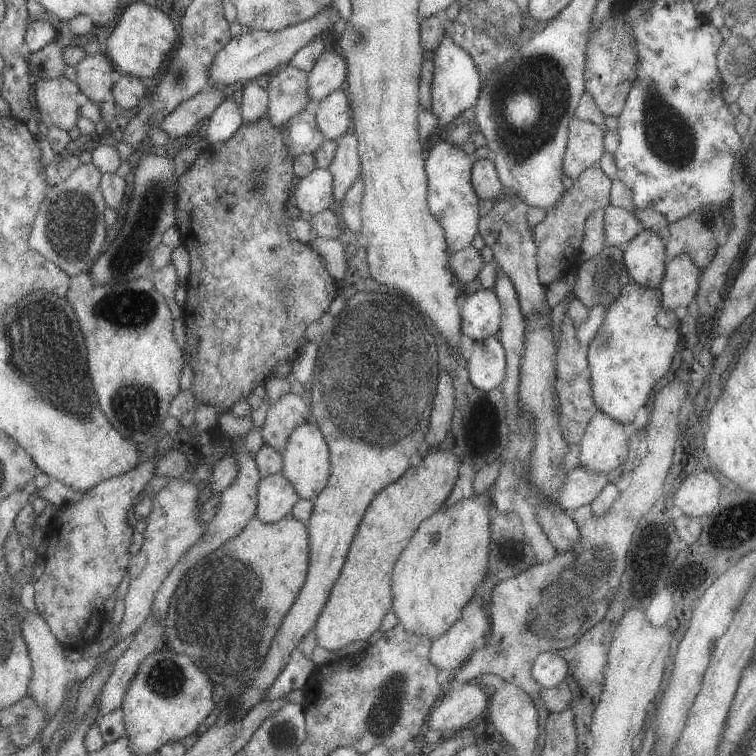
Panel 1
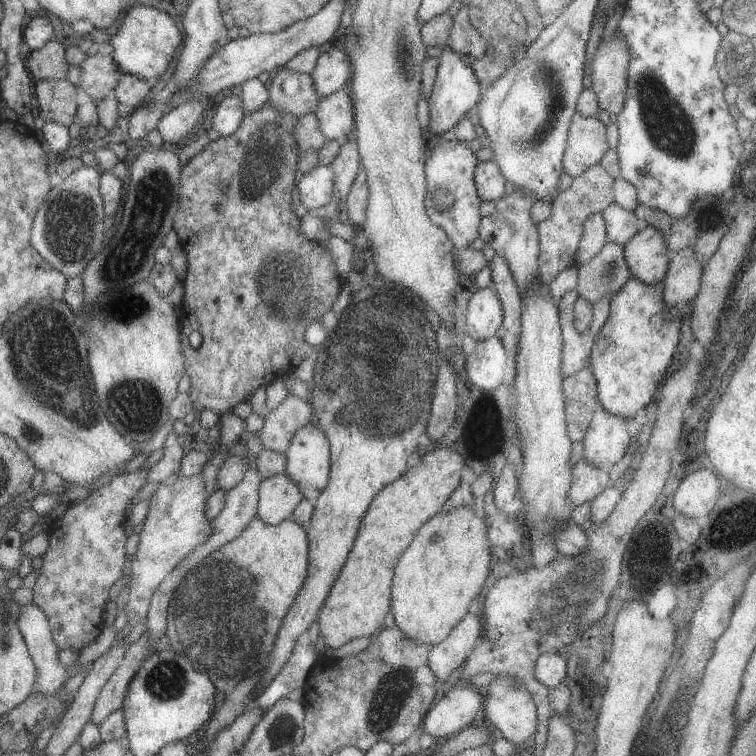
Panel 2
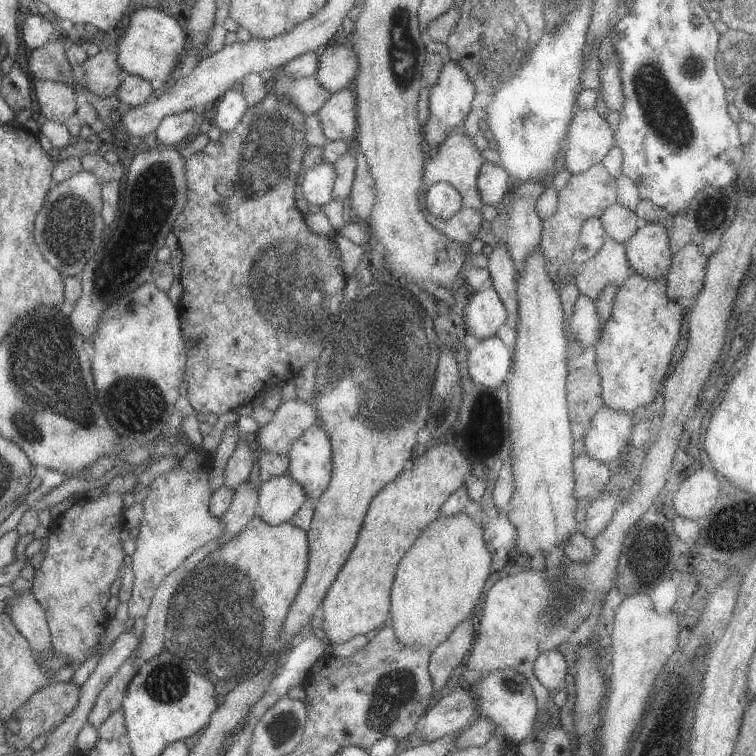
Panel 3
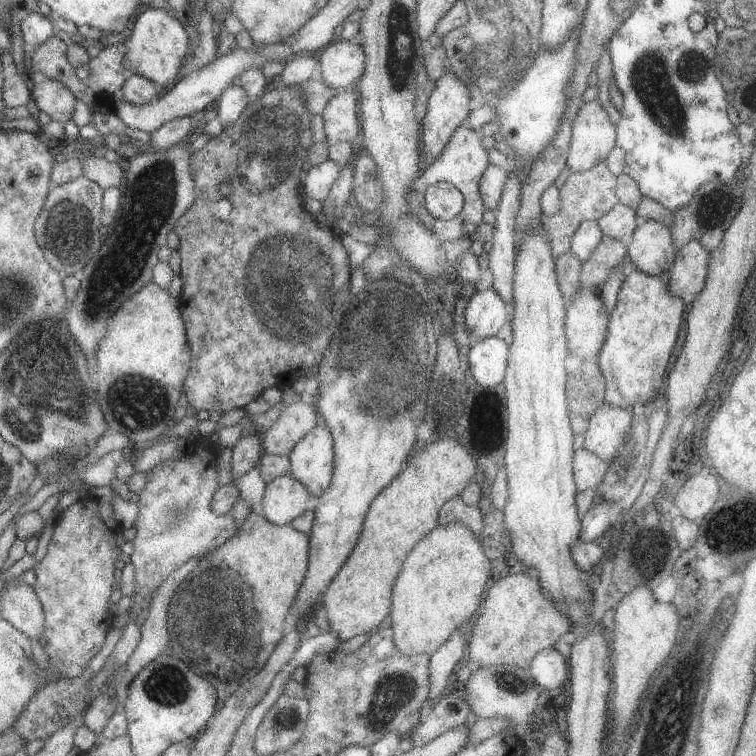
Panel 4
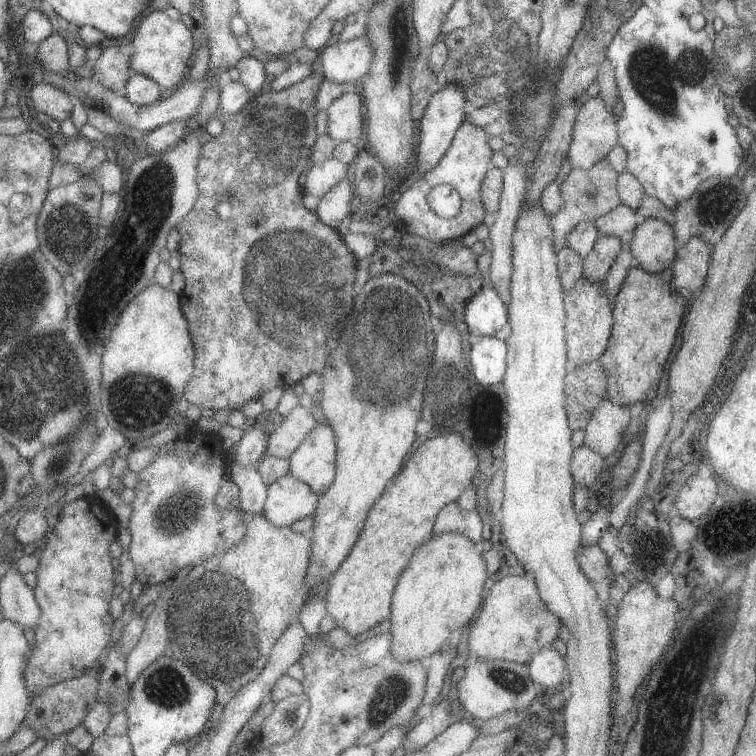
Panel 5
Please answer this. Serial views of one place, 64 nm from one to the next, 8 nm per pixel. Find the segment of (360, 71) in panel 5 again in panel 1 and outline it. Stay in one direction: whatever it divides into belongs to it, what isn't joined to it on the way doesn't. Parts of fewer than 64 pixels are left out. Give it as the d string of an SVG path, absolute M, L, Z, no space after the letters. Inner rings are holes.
M325 50L313 68L307 72L307 94L309 102L319 104L325 96L339 90L339 86L347 80L347 62L343 56L333 50Z

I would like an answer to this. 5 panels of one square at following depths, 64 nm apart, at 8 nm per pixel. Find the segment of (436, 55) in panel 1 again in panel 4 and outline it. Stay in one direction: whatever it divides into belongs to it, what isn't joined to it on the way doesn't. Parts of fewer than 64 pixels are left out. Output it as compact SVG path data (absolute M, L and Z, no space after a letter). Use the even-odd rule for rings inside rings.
M445 72L437 82L435 88L427 100L427 112L421 120L421 162L423 166L429 166L429 162L435 162L437 156L443 152L445 144L453 136L453 132L465 122L469 116L469 88L451 72Z

